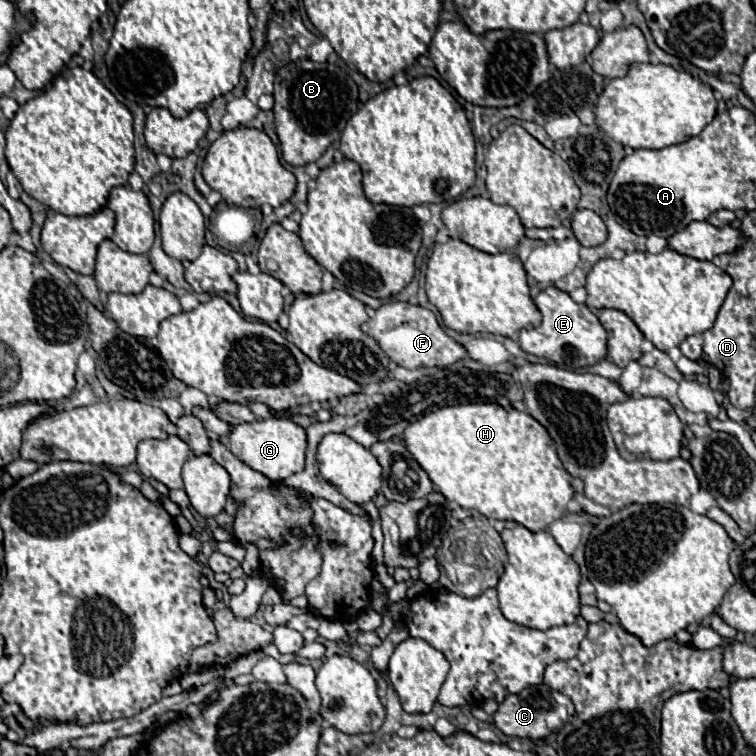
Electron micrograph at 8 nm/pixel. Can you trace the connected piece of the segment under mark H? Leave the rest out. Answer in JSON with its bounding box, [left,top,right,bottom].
[403,403,575,531]

